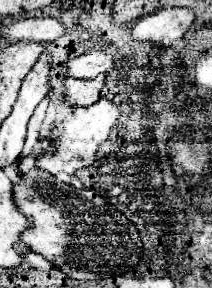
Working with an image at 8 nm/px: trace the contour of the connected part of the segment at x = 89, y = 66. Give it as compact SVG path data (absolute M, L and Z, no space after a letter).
M89 52L63 64L73 78L91 78L97 74L111 72L115 68L115 56L105 52Z

